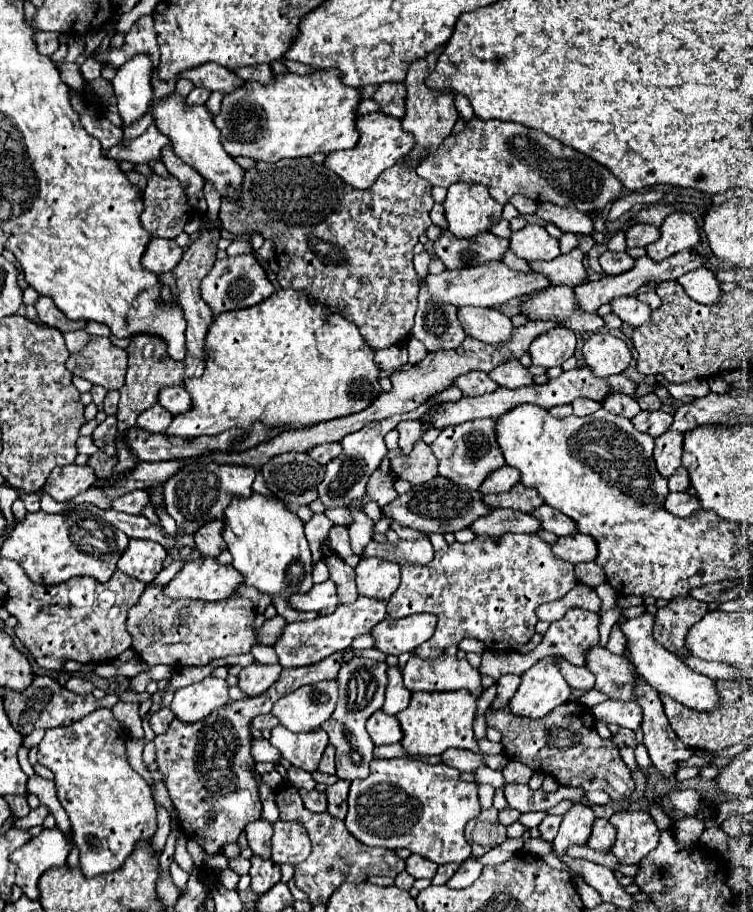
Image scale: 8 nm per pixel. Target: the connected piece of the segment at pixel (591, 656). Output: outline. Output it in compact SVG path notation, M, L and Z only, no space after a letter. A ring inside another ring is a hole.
M595 646L587 654L587 668L595 674L595 688L609 698L625 696L625 700L635 700L635 666L629 656L611 654L607 648Z

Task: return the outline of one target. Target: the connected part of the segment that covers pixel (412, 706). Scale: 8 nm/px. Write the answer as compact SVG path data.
M455 690L455 692L429 692L429 694L427 694L427 692L415 692L415 694L411 696L411 702L409 702L409 706L407 706L405 710L401 710L401 712L397 714L397 720L399 720L399 724L401 724L401 728L403 728L403 740L401 740L401 744L403 744L403 746L405 746L405 750L407 750L409 754L413 754L413 756L415 756L415 754L419 754L419 756L433 756L433 754L443 754L443 752L445 752L447 748L451 748L451 746L455 746L455 748L463 748L463 750L471 750L471 752L477 752L477 754L481 754L483 757L482 752L479 752L479 746L477 746L477 740L475 740L475 736L473 736L473 718L475 718L475 712L477 712L477 700L479 700L479 696L475 696L475 694L471 694L471 692L467 692L467 690Z

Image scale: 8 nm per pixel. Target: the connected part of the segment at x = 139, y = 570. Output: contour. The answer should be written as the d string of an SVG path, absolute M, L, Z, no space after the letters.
M129 540L127 550L121 554L117 568L145 584L153 582L153 578L161 572L167 550L151 540Z

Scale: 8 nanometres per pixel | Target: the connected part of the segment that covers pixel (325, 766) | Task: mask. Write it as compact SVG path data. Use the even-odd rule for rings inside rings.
M327 744L321 764L319 764L319 770L325 774L335 774L335 760L333 758L335 758L335 748L333 748L333 744Z

